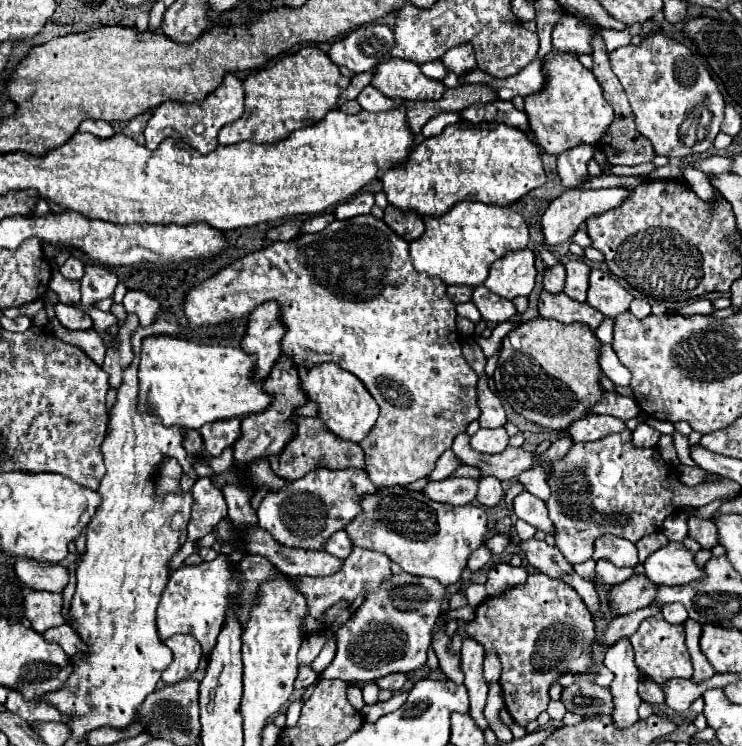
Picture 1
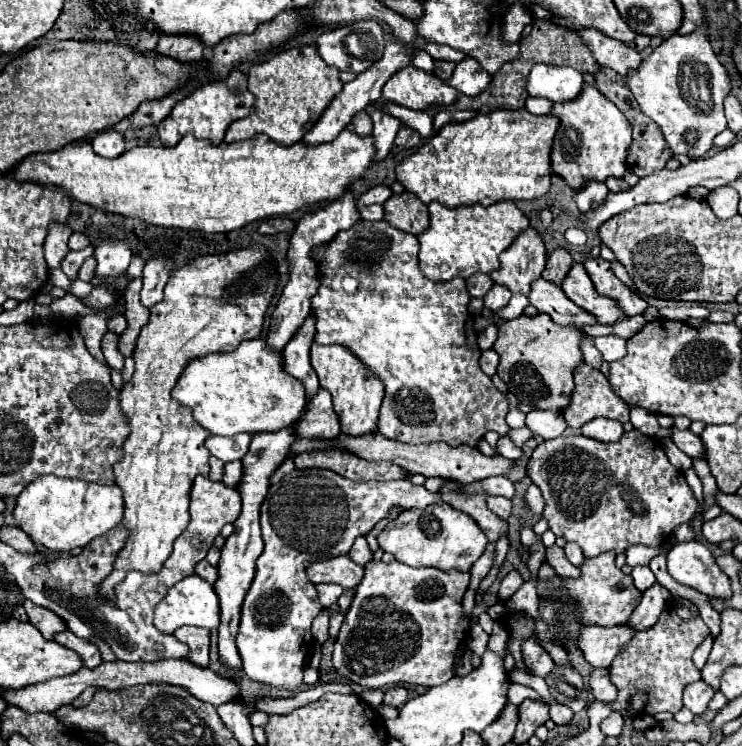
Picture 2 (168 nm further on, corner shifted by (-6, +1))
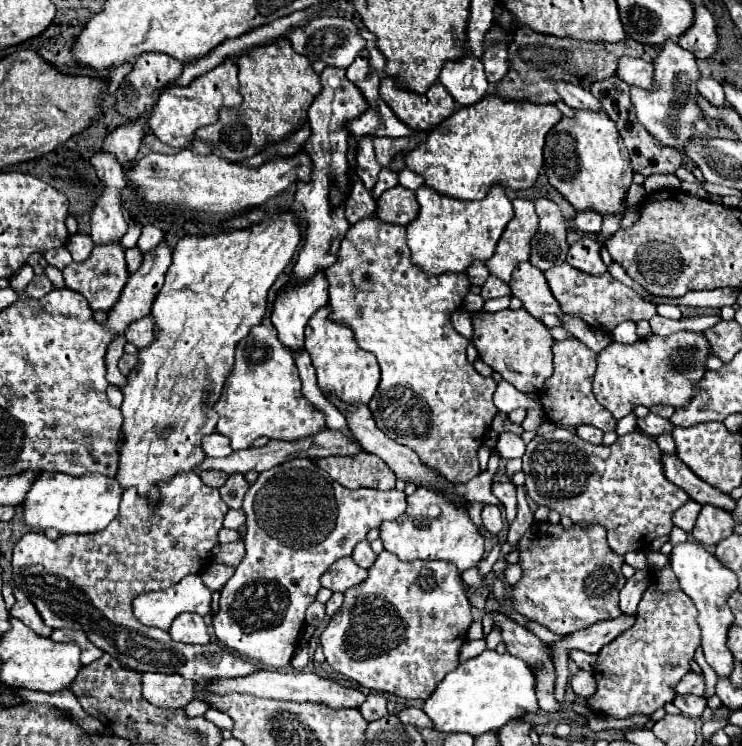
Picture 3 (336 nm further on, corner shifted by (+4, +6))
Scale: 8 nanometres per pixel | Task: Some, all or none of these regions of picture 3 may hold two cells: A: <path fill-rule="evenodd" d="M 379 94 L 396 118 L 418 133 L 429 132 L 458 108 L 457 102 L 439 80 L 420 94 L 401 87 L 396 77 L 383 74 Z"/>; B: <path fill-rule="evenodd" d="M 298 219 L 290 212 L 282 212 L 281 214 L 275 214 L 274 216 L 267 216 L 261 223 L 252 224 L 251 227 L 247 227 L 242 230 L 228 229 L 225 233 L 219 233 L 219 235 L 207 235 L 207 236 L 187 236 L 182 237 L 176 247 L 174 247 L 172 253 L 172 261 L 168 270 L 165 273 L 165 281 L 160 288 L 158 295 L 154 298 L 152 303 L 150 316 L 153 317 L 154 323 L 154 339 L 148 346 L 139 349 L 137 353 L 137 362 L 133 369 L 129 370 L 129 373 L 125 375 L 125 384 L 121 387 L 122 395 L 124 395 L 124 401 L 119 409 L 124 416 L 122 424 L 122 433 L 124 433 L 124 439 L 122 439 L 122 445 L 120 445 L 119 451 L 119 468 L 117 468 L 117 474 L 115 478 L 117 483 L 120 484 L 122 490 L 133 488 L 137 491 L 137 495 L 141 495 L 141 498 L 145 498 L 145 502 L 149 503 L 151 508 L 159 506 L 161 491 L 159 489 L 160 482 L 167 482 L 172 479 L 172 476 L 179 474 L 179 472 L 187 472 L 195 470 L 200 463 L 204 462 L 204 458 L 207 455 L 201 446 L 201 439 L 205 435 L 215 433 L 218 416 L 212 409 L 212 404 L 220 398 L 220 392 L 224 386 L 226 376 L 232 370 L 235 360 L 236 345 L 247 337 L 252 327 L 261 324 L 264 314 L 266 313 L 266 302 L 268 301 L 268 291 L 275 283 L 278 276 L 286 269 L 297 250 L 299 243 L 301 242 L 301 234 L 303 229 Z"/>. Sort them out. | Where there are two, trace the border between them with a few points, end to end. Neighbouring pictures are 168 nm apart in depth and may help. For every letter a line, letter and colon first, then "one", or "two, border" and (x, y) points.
A: one
B: one

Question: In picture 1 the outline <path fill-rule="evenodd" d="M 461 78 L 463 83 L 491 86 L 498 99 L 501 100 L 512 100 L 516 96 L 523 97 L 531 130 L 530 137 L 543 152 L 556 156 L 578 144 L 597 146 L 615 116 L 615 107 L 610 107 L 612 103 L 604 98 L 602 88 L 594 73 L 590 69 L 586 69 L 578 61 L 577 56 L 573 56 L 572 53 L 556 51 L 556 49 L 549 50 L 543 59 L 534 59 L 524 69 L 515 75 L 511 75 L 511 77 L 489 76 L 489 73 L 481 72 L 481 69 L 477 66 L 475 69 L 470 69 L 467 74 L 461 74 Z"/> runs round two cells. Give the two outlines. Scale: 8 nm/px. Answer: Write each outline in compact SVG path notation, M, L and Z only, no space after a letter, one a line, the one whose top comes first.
M549 50L543 58L546 83L540 92L524 98L531 134L543 152L560 155L578 144L599 144L615 116L615 107L604 98L596 76L572 53Z
M540 58L534 59L511 77L489 76L489 73L481 72L477 66L475 69L470 69L467 74L461 74L461 78L463 83L491 86L501 100L512 100L516 96L525 98L527 95L540 92L546 83L543 59Z

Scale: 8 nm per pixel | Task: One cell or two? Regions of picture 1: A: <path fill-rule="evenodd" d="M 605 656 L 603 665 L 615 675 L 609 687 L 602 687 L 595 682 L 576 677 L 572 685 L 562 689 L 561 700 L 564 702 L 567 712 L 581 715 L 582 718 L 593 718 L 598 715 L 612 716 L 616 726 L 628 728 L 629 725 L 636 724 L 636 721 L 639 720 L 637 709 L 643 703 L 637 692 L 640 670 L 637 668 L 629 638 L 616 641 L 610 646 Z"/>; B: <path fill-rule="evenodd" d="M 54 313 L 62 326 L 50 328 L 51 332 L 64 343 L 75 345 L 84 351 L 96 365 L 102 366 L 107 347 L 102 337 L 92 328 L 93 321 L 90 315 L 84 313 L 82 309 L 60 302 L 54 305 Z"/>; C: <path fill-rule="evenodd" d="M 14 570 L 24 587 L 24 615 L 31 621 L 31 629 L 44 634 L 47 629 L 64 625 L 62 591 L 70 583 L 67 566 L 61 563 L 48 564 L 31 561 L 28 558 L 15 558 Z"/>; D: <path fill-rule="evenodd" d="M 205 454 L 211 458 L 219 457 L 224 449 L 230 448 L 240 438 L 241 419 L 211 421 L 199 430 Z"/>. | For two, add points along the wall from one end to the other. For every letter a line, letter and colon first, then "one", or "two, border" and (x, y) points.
A: two, border (609, 685), (609, 691), (612, 695), (612, 715)
B: two, border (62, 326), (70, 330), (91, 328)
C: two, border (24, 588), (43, 590), (61, 592)
D: one

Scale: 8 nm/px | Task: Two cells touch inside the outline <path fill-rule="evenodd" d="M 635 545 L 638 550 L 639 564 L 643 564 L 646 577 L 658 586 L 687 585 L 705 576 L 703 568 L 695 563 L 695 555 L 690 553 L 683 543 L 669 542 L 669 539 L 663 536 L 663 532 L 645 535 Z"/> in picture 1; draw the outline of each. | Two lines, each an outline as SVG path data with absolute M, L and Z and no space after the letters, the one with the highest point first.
M663 532L651 533L651 535L645 535L642 539L639 539L635 544L638 550L639 564L646 562L647 557L658 549L662 549L669 542Z
M668 542L665 547L653 551L643 563L645 575L652 583L667 586L678 586L691 584L692 581L703 579L705 574L703 568L695 563L695 555L680 542Z

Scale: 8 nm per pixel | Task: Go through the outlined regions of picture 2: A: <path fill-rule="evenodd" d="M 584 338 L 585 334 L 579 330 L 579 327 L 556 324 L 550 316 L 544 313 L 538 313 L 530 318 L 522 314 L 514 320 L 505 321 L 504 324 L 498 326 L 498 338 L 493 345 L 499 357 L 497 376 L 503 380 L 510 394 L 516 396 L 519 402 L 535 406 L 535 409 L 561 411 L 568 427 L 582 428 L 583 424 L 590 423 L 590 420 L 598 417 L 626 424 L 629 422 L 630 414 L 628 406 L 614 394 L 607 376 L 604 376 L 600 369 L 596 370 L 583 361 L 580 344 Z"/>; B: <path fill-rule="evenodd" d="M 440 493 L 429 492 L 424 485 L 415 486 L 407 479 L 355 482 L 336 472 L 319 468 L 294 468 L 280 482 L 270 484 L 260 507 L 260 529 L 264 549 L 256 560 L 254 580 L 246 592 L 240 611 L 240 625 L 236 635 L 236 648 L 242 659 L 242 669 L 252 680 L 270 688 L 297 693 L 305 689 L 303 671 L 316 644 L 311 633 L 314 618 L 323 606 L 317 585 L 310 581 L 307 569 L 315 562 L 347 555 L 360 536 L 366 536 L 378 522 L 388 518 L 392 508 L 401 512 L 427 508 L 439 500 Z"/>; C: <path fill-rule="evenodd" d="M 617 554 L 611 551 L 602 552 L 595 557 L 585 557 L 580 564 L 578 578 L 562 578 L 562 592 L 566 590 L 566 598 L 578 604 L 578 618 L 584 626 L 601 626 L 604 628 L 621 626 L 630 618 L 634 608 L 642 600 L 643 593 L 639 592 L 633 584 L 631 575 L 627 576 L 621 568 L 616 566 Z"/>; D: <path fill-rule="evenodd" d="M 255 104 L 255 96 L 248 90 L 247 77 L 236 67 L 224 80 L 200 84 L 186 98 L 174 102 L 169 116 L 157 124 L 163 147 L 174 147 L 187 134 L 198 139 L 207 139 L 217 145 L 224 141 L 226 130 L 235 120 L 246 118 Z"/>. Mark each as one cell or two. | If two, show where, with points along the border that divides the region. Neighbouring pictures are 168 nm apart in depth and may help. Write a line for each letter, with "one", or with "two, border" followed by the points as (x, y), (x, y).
A: two, border (582, 360), (574, 368), (574, 385), (569, 402), (564, 409), (560, 410)
B: one
C: one
D: one

